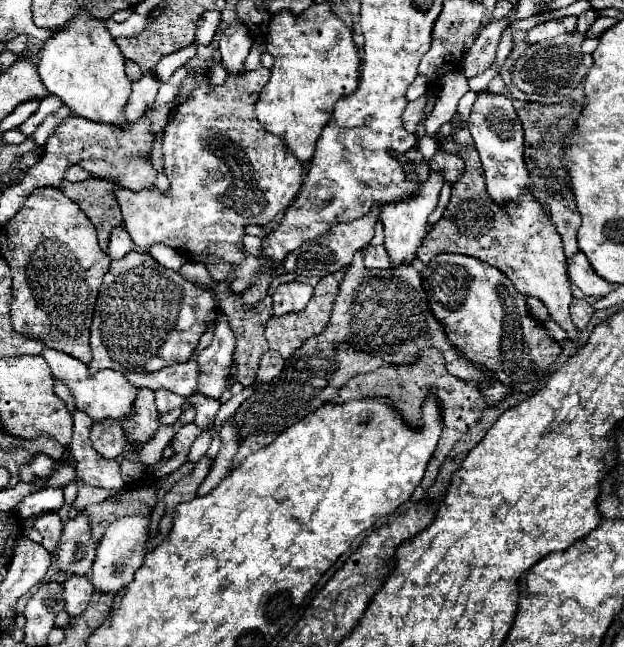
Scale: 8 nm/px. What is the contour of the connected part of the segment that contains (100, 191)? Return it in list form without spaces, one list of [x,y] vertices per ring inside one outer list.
[[[88,178],[86,182],[62,182],[60,190],[74,200],[80,210],[90,218],[90,222],[98,230],[98,242],[100,248],[108,248],[108,236],[112,228],[122,224],[122,212],[114,196],[114,182],[100,180],[100,178]]]

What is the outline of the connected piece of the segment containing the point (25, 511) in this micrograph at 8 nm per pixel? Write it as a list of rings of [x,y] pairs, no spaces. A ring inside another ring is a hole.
[[[42,488],[26,496],[16,506],[16,512],[20,518],[28,518],[32,514],[40,514],[46,510],[58,510],[62,504],[64,504],[64,494],[60,488]]]

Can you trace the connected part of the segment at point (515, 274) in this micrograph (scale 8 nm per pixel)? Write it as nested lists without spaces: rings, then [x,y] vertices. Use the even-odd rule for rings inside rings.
[[[446,138],[440,144],[440,148],[444,152],[460,156],[464,160],[464,172],[456,180],[456,184],[452,184],[452,198],[446,206],[442,220],[430,226],[428,234],[424,236],[424,242],[418,250],[418,260],[426,264],[430,258],[434,258],[440,252],[454,252],[454,254],[474,256],[498,268],[502,274],[508,276],[508,280],[514,284],[518,292],[540,298],[546,304],[550,316],[562,328],[566,328],[570,340],[576,340],[578,330],[570,318],[572,292],[566,274],[566,256],[562,250],[560,234],[556,232],[556,226],[546,214],[544,206],[532,194],[526,194],[514,200],[514,204],[498,208],[498,204],[492,204],[488,192],[484,192],[484,174],[480,168],[480,158],[476,148],[460,150],[452,142],[452,138]]]

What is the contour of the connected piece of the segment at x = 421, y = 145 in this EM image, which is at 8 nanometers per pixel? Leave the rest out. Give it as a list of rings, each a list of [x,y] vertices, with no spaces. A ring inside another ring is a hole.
[[[425,134],[420,138],[417,148],[422,153],[424,159],[429,161],[437,151],[438,148],[437,139],[432,138]]]

